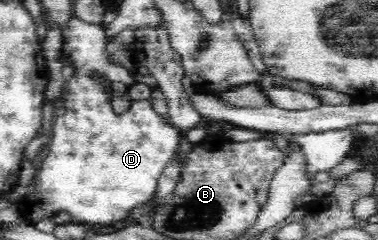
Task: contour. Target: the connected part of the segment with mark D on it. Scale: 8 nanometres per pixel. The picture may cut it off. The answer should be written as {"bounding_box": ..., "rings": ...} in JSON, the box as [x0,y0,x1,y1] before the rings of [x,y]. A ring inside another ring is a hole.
{"bounding_box":[22,16,183,224],"rings":[[[74,16],[67,26],[69,30],[62,32],[63,55],[67,65],[74,66],[75,70],[74,75],[65,85],[62,95],[65,114],[52,120],[53,138],[51,138],[51,146],[48,146],[49,155],[37,169],[35,178],[32,180],[30,196],[27,198],[31,203],[39,202],[33,204],[33,212],[37,208],[39,213],[35,218],[31,218],[31,211],[23,210],[22,217],[27,223],[34,223],[39,220],[51,220],[61,212],[69,212],[77,222],[111,224],[122,219],[135,204],[145,202],[153,194],[152,190],[157,179],[177,154],[178,144],[183,138],[176,127],[154,110],[150,100],[132,100],[127,111],[116,114],[105,87],[95,79],[95,76],[103,76],[110,83],[116,81],[129,85],[134,82],[132,73],[129,73],[127,68],[110,61],[105,51],[107,38],[101,24],[87,22]]]}

